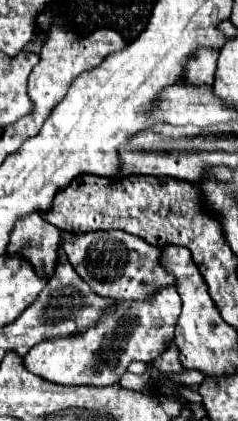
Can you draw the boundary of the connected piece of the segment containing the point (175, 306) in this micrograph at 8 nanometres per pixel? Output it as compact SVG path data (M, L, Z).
M167 285L167 289L159 289L159 293L151 293L151 301L117 301L113 309L103 311L103 315L99 317L99 321L93 327L89 327L81 333L47 339L47 341L41 341L39 345L35 345L25 355L25 365L35 375L39 375L47 381L53 381L53 383L61 383L61 385L97 385L97 387L115 385L115 383L119 383L119 379L123 377L123 373L127 371L127 365L131 361L147 361L149 363L165 351L165 341L173 339L173 329L175 329L179 313L181 313L181 297L179 297L175 285Z

